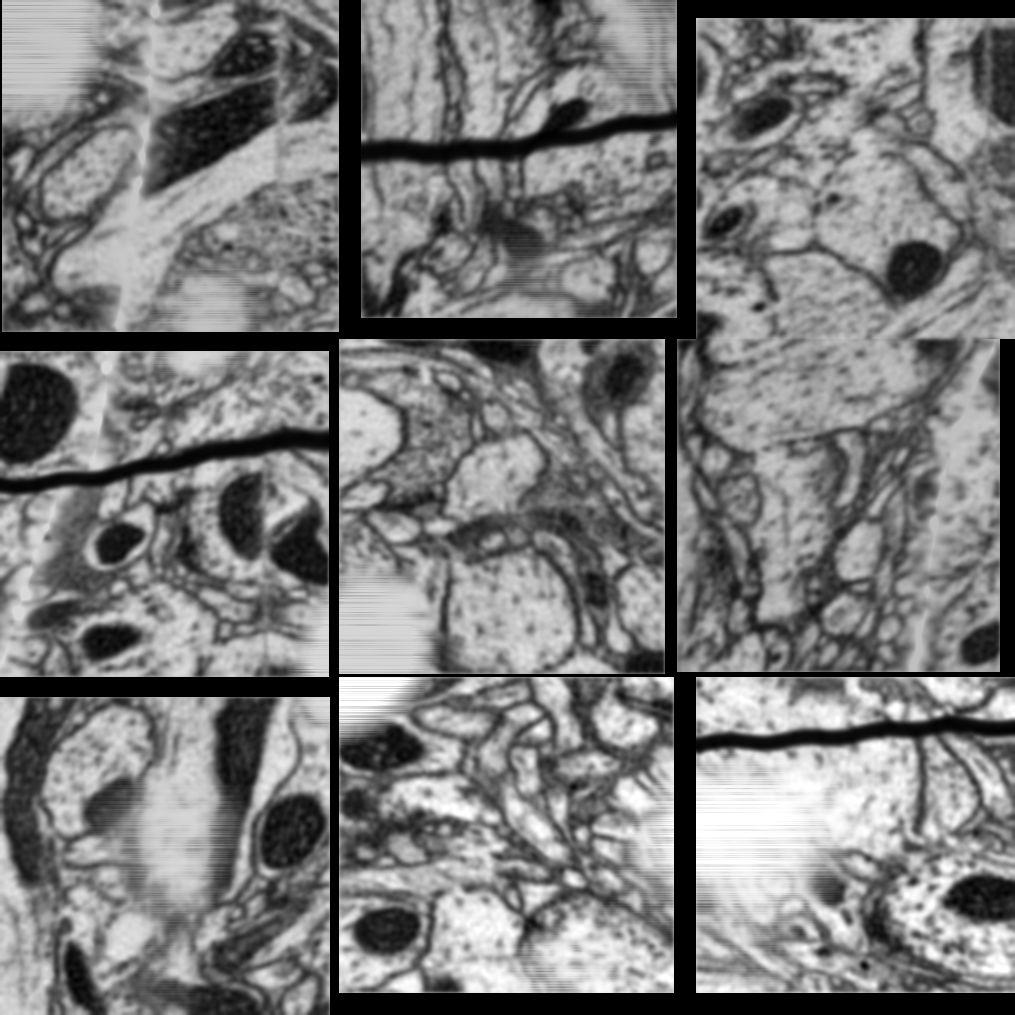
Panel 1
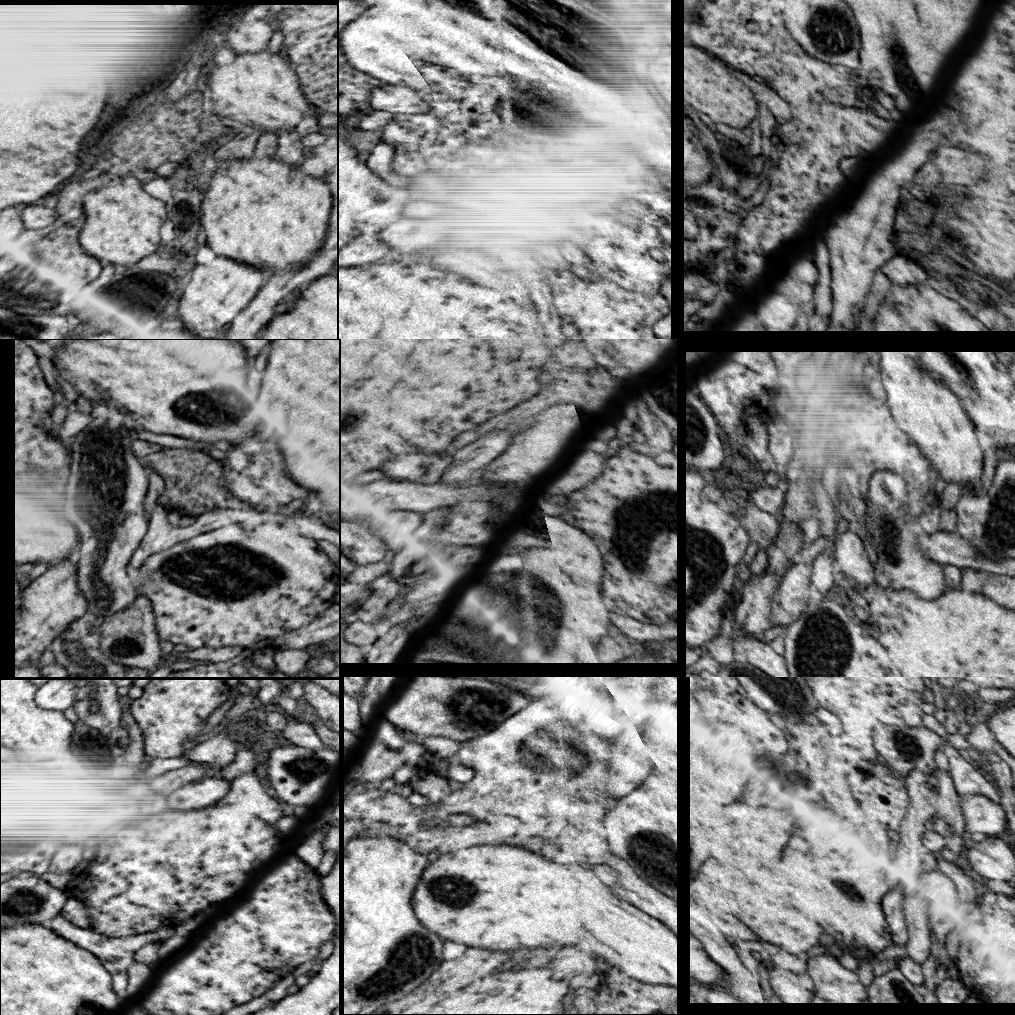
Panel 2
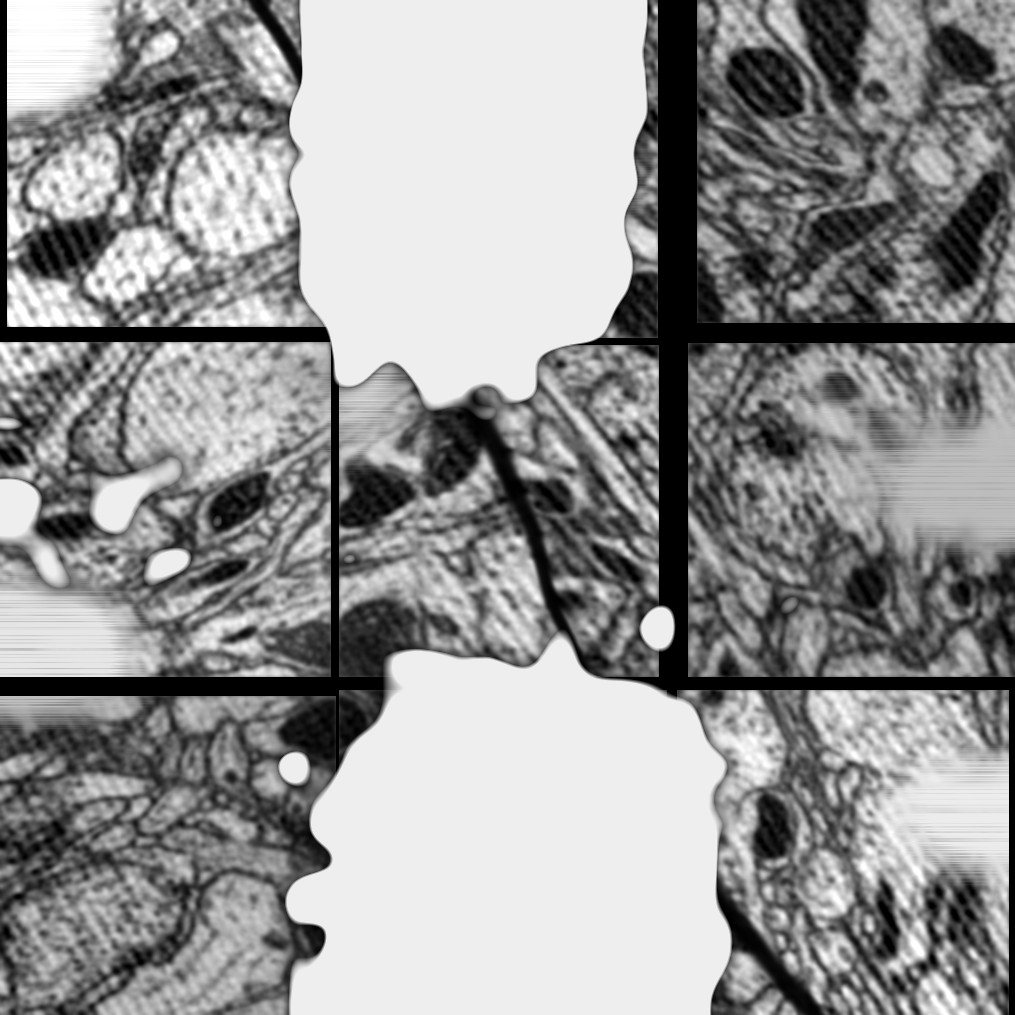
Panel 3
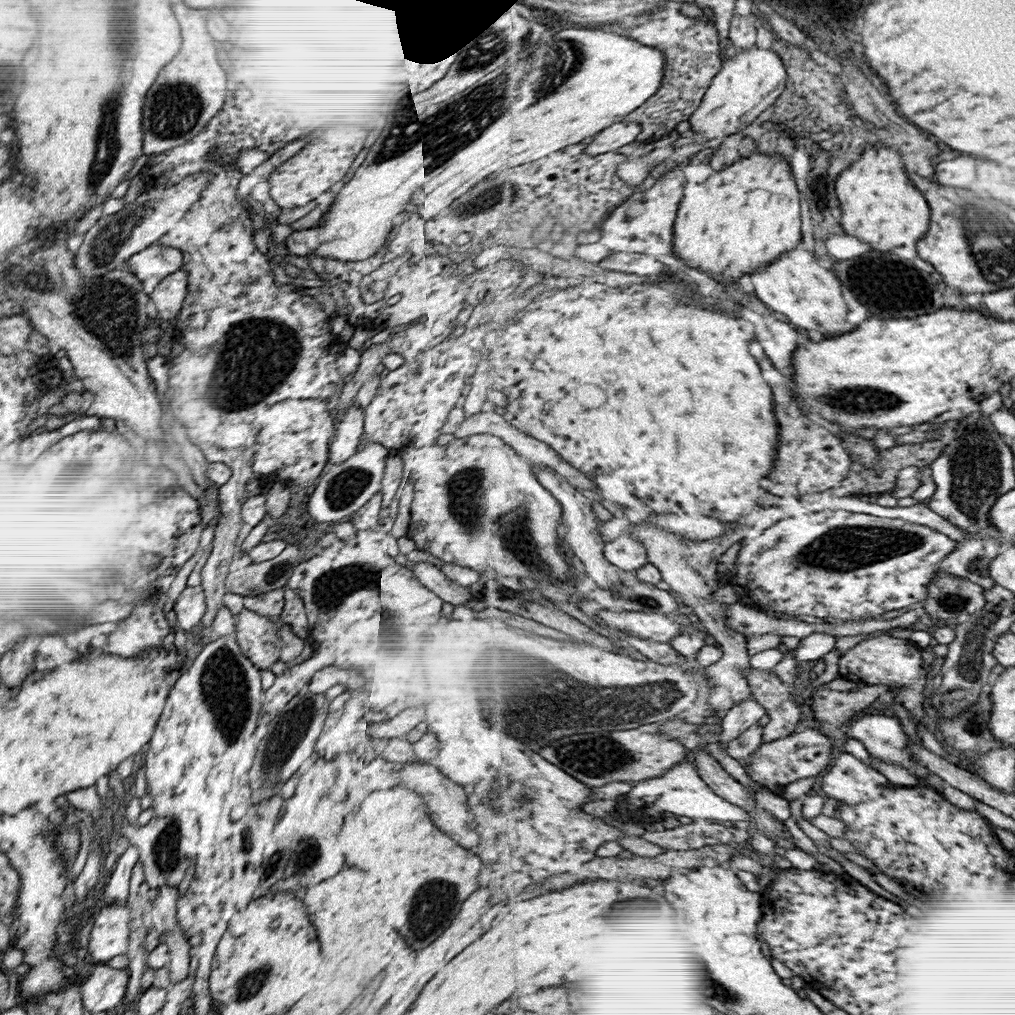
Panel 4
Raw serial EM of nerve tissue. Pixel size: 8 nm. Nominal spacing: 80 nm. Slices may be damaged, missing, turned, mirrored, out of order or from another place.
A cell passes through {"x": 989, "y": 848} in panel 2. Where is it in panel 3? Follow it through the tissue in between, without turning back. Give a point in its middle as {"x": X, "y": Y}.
{"x": 837, "y": 952}

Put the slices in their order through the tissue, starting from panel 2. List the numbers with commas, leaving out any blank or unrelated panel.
2, 4, 1, 3

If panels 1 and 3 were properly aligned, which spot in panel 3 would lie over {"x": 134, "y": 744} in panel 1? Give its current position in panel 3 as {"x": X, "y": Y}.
{"x": 948, "y": 1}

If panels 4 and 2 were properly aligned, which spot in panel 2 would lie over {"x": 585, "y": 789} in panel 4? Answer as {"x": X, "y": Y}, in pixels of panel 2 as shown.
{"x": 478, "y": 748}

